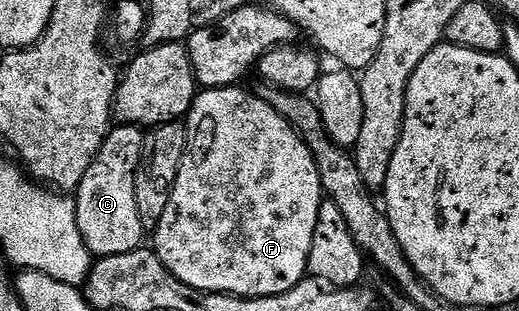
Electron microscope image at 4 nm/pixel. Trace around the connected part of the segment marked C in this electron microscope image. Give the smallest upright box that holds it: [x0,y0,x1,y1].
[74,124,145,258]

